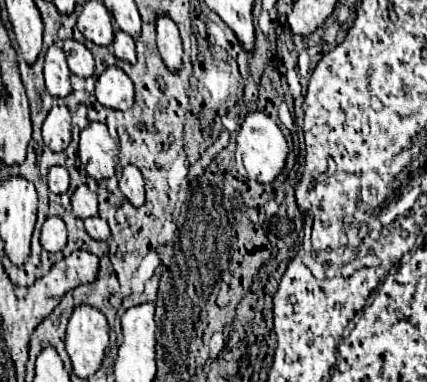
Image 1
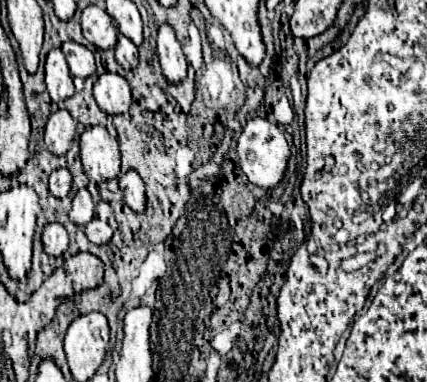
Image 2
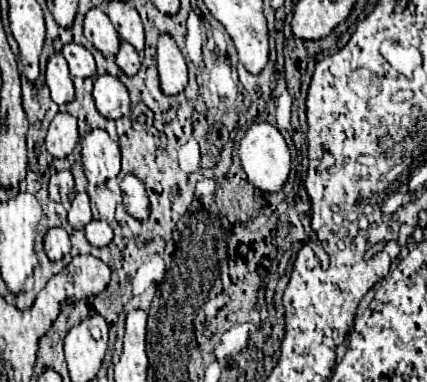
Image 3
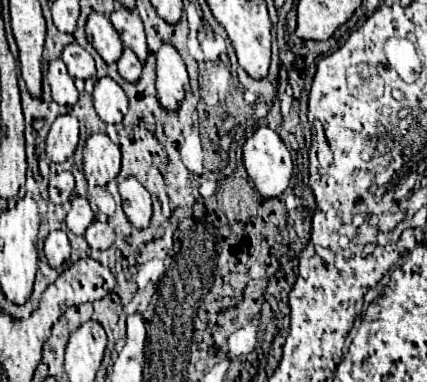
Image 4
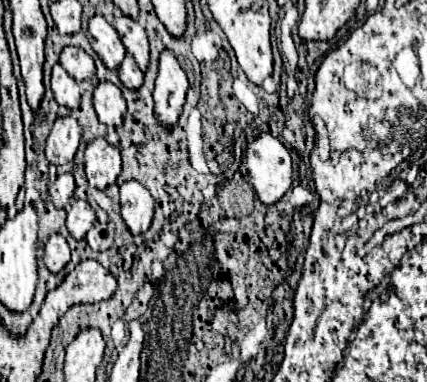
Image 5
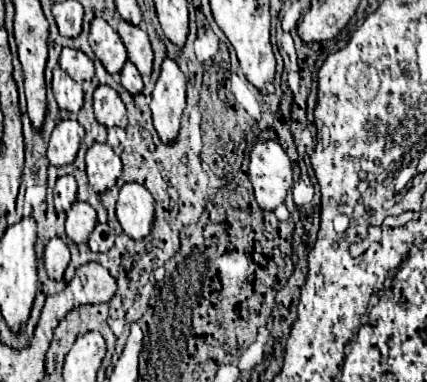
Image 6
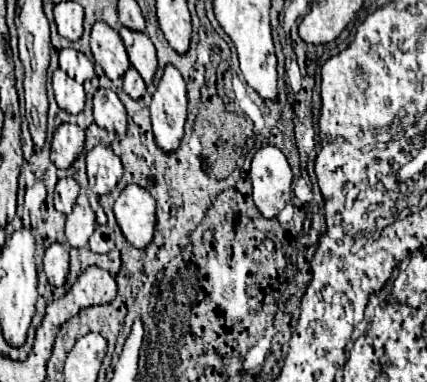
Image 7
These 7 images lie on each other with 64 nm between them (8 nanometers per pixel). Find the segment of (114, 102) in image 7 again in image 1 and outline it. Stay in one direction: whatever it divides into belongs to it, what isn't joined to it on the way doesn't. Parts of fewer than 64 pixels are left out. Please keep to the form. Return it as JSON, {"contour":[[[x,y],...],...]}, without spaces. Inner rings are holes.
{"contour":[[[108,68],[96,80],[96,100],[104,108],[128,110],[134,104],[134,84],[120,68]]]}

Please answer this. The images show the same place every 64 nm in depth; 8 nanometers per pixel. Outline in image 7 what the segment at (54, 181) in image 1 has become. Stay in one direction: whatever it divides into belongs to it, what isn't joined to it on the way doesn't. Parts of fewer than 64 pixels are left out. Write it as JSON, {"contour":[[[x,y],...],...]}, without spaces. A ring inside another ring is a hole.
{"contour":[[[62,178],[56,184],[56,192],[54,192],[54,204],[56,210],[62,214],[70,214],[72,206],[76,204],[76,196],[78,196],[80,188],[76,184],[74,178]]]}

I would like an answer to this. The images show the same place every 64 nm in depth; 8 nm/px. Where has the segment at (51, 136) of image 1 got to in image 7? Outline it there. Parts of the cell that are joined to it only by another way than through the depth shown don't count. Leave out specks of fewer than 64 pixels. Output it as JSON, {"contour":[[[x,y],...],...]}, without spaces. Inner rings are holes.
{"contour":[[[60,124],[52,138],[52,162],[56,168],[68,168],[84,150],[84,130],[78,124]]]}

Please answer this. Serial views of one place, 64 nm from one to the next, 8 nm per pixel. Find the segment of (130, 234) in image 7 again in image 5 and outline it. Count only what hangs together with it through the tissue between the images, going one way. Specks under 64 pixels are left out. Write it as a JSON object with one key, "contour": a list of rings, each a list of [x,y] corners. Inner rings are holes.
{"contour":[[[136,180],[120,186],[120,216],[132,234],[144,234],[154,216],[154,198]]]}

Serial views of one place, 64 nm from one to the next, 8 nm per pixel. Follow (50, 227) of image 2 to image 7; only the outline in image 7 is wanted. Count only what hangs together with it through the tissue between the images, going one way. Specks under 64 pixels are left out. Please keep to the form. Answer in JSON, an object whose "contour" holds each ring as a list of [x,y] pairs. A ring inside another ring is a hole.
{"contour":[[[52,244],[44,254],[44,272],[50,286],[64,286],[68,278],[68,250],[62,244]]]}

